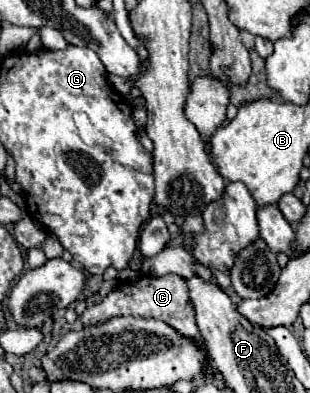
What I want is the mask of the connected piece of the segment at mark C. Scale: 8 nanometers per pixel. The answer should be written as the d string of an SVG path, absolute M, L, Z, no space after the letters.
M167 274L167 276L141 276L135 282L119 282L113 292L109 292L99 304L89 304L85 312L81 314L83 326L91 326L97 322L105 322L113 316L133 316L133 318L155 318L171 328L175 328L179 334L195 342L199 348L205 346L203 336L199 334L199 328L195 324L195 310L193 302L189 298L189 288L185 284L185 278L179 274Z

